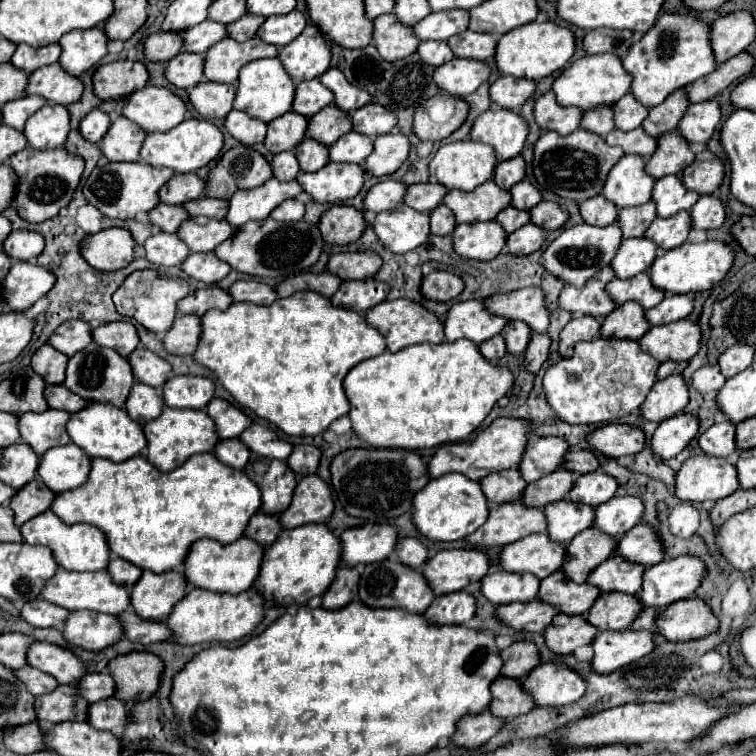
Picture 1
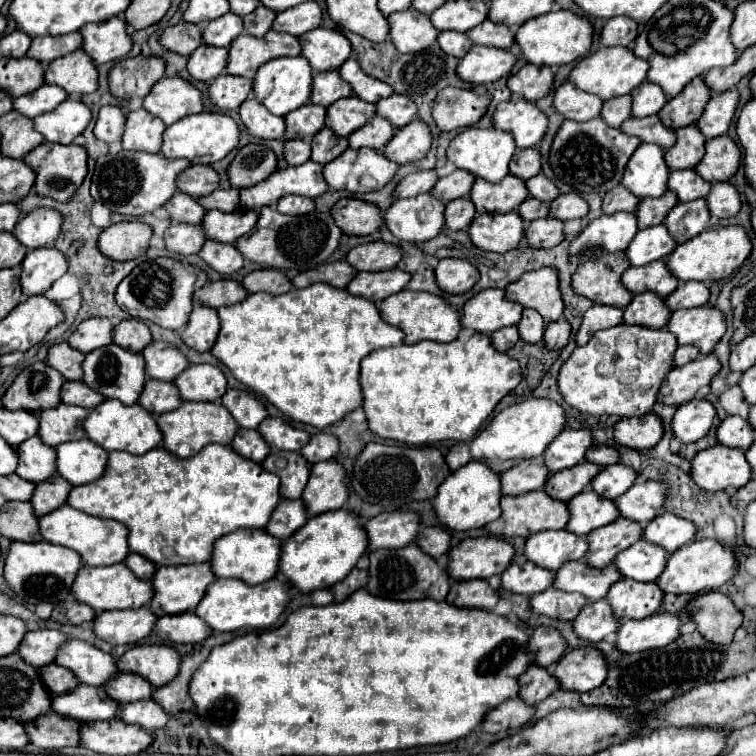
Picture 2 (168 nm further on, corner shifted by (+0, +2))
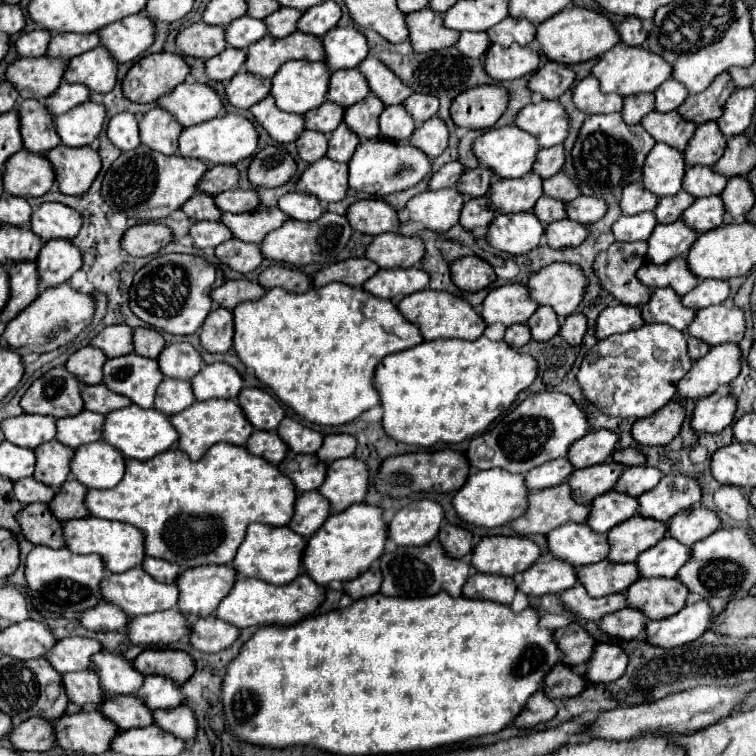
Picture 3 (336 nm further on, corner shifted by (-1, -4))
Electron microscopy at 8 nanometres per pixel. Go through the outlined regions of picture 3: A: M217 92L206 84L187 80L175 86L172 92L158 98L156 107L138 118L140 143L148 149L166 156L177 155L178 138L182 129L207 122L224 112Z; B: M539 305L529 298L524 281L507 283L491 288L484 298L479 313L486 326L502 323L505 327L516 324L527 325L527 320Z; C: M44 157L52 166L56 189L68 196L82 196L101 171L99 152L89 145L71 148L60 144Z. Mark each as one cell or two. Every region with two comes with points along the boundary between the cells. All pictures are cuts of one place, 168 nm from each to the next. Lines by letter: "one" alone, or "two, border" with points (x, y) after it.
A: two, border (156, 105), (165, 109), (183, 128)
B: one
C: one

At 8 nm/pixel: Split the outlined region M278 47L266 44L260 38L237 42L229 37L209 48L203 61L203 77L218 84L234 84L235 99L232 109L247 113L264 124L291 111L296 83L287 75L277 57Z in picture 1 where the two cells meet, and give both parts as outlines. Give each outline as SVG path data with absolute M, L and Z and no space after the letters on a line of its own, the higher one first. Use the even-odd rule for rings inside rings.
M229 37L209 48L203 61L203 77L218 84L234 84L240 69L252 60L277 57L278 47L266 44L260 38L237 42Z
M261 58L252 60L240 69L235 85L235 99L232 109L247 113L264 124L291 111L293 97L295 96L296 83L287 75L278 58Z

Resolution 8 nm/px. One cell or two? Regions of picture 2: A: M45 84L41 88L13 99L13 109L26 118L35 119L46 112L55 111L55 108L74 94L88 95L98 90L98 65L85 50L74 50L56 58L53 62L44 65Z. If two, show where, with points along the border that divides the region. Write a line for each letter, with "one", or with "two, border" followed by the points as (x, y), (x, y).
A: two, border (45, 84), (55, 83), (69, 95)

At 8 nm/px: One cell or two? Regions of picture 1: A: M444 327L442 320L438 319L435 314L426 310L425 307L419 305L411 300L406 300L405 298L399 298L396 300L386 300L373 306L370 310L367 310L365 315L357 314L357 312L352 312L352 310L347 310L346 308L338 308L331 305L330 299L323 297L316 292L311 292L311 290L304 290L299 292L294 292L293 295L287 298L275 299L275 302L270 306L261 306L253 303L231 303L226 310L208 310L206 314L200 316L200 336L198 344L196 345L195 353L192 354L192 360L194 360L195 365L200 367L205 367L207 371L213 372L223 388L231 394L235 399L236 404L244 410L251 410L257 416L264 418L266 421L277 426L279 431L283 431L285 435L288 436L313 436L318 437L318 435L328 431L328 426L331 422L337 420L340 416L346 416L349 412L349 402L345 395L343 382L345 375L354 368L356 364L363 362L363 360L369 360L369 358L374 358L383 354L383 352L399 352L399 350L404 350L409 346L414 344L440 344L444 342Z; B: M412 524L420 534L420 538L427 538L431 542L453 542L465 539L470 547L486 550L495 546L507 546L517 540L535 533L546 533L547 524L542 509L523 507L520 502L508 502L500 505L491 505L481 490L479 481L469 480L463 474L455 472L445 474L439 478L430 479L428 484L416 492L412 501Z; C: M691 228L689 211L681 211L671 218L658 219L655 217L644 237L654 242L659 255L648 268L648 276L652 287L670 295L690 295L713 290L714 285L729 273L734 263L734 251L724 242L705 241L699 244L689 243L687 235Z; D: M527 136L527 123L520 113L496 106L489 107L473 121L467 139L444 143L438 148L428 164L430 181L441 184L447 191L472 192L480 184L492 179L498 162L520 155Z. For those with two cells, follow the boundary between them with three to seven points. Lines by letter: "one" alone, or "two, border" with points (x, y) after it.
A: two, border (364, 315), (364, 321), (381, 334), (386, 350)
B: two, border (489, 505), (486, 519), (473, 532), (463, 538)
C: two, border (686, 241), (672, 247), (659, 252)
D: two, border (467, 139), (487, 144), (498, 161)

